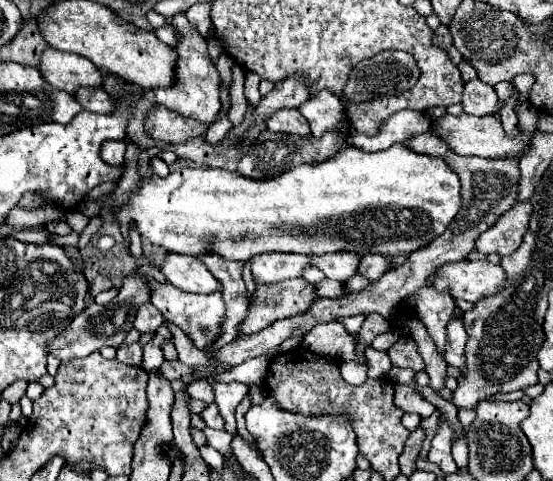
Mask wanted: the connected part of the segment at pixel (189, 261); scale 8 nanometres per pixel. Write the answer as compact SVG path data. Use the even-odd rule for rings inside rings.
M169 253L165 263L161 265L163 273L167 275L169 283L187 291L187 293L215 293L221 291L221 283L215 279L213 273L201 263L199 257L189 255L173 255Z

